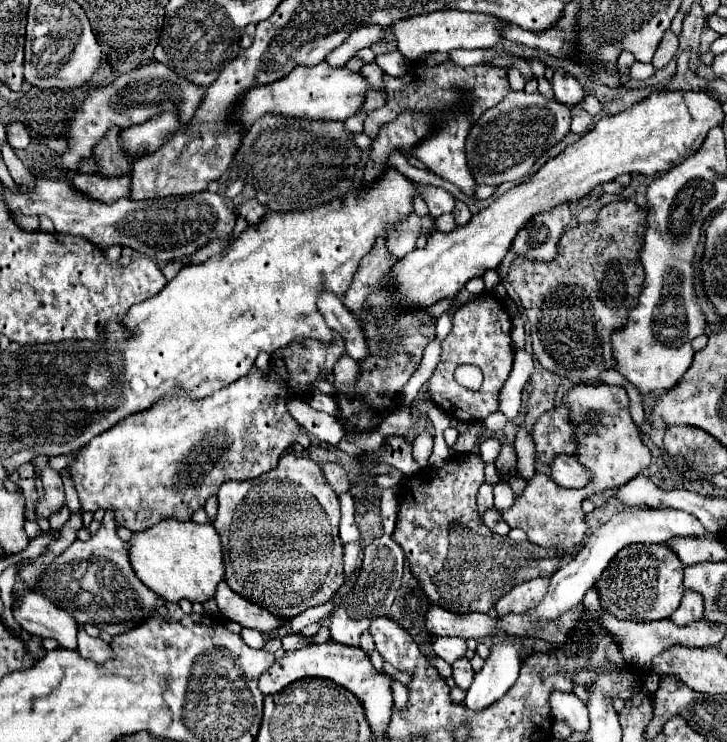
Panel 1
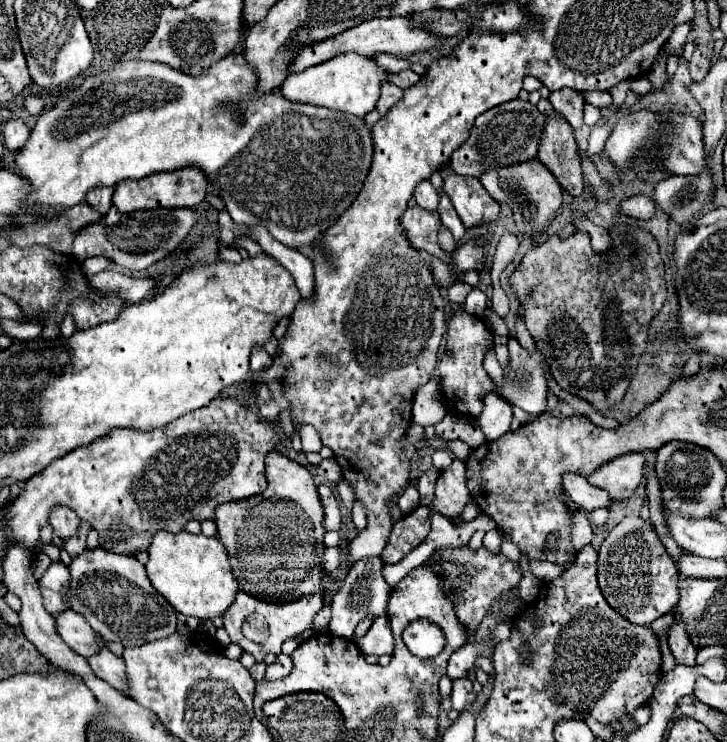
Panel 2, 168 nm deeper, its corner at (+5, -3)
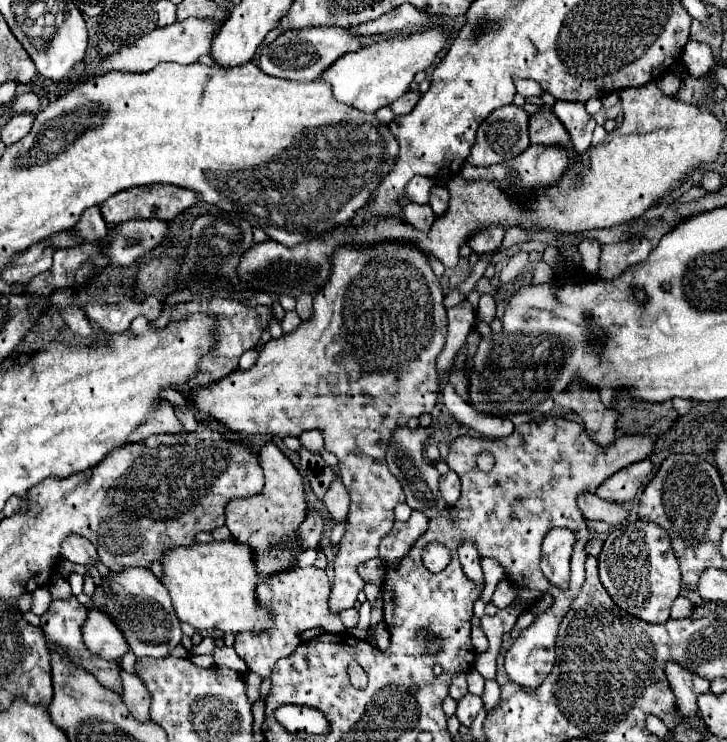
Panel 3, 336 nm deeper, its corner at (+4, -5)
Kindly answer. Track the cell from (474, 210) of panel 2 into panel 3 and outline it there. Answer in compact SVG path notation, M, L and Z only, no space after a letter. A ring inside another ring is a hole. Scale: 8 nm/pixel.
M491 228L491 230L477 232L477 234L469 240L469 246L471 246L473 252L477 252L477 254L495 254L495 252L499 252L499 248L501 248L503 232L505 232L503 228Z

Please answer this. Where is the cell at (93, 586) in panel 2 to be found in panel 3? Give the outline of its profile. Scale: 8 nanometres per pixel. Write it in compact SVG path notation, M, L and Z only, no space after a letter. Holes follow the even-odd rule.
M127 568L125 572L111 574L111 580L103 580L93 598L83 594L83 600L79 602L87 608L97 608L111 614L119 630L125 634L131 650L139 658L165 658L181 642L181 624L171 608L169 592L149 568Z

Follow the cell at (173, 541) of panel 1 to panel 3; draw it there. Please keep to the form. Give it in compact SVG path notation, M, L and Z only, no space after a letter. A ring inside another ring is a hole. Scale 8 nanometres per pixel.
M235 540L227 542L211 542L211 544L193 544L187 548L177 548L163 556L163 584L171 594L175 614L181 622L187 622L195 630L221 630L223 636L239 634L239 632L267 632L273 628L273 612L259 604L255 588L259 582L257 568L255 568L255 554L245 544Z

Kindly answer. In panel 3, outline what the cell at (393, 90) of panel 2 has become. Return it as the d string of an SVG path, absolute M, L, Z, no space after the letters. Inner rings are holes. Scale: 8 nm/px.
M409 90L405 96L401 96L399 100L395 100L395 102L391 104L391 110L393 110L397 116L409 114L409 112L415 108L415 104L419 102L419 98L421 98L421 94L419 94L417 90Z

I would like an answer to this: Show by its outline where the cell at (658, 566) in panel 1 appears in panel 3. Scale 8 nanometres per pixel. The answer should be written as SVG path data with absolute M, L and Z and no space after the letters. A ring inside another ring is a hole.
M639 520L613 528L599 554L599 576L613 598L613 602L629 614L661 624L669 618L669 608L681 590L679 562L673 554L669 534L657 524L643 524Z

